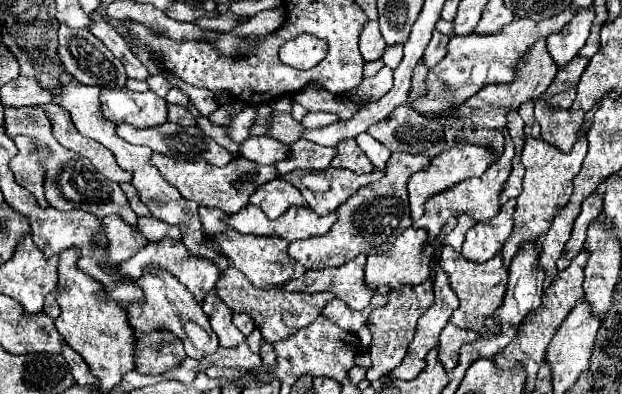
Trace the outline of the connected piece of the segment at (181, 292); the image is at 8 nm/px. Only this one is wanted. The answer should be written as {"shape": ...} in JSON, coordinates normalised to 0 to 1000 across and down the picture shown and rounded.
{"shape":[[[240,685],[230,695],[230,706],[207,706],[230,736],[230,766],[217,766],[217,777],[204,777],[207,822],[217,838],[256,838],[268,832],[285,858],[294,863],[297,893],[307,909],[326,909],[333,898],[342,898],[352,878],[352,863],[346,858],[346,843],[339,838],[336,807],[326,797],[323,777],[314,766],[310,746],[278,701],[265,685]]]}

